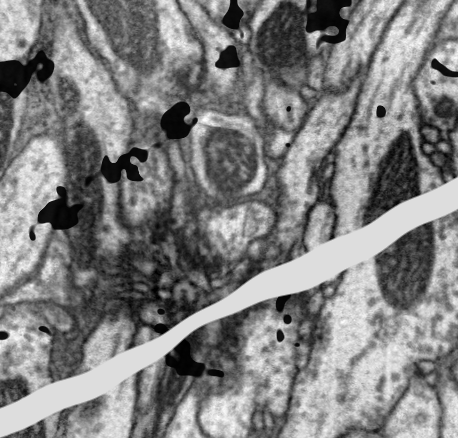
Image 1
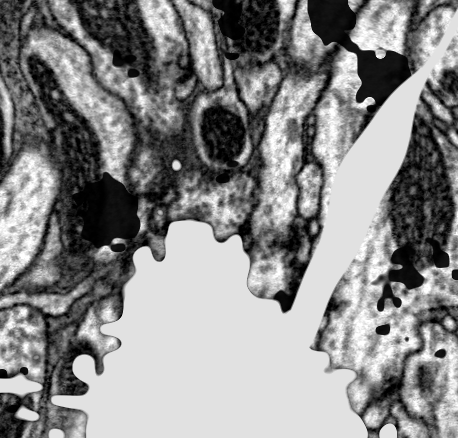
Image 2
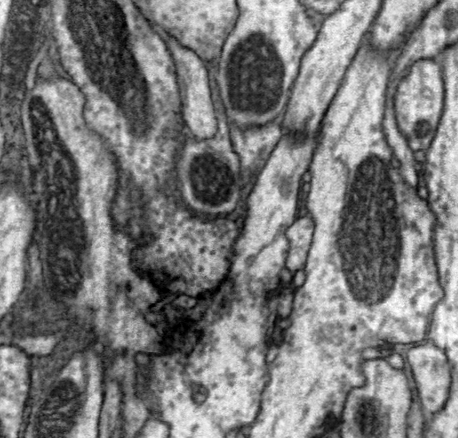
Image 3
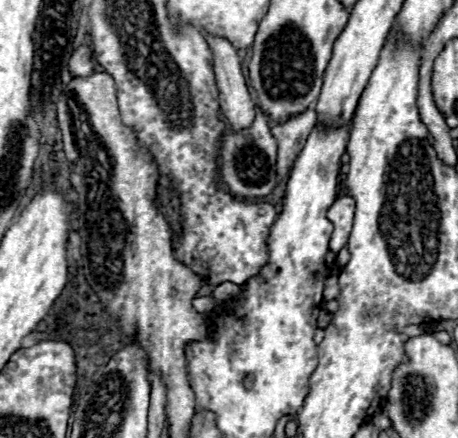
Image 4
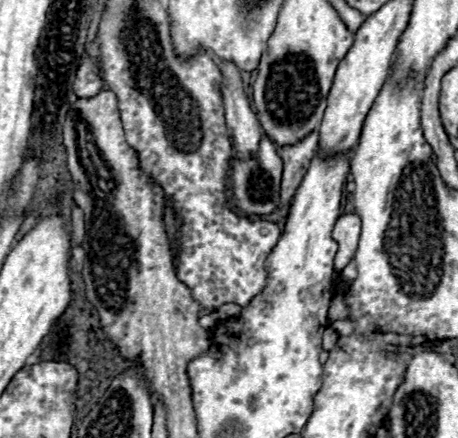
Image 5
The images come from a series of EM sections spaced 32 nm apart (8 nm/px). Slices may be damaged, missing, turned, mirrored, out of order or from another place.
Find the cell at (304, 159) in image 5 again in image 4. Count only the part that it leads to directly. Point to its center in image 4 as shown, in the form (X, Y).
(291, 135)

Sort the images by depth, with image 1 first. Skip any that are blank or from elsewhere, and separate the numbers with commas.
1, 2, 3, 4, 5

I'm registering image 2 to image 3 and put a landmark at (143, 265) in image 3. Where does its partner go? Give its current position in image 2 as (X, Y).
(161, 222)

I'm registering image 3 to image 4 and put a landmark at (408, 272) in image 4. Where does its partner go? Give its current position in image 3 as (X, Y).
(364, 293)

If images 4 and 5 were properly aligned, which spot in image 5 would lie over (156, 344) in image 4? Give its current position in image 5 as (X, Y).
(160, 363)

